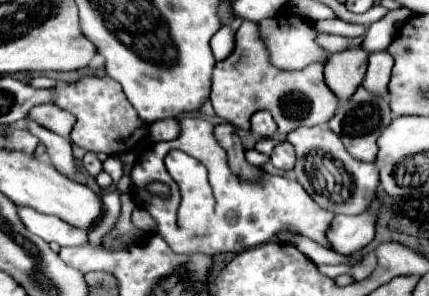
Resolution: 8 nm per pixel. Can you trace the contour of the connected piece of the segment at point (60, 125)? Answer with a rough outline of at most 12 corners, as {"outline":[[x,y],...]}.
{"outline":[[53,103],[33,107],[27,117],[69,137],[75,115]]}

